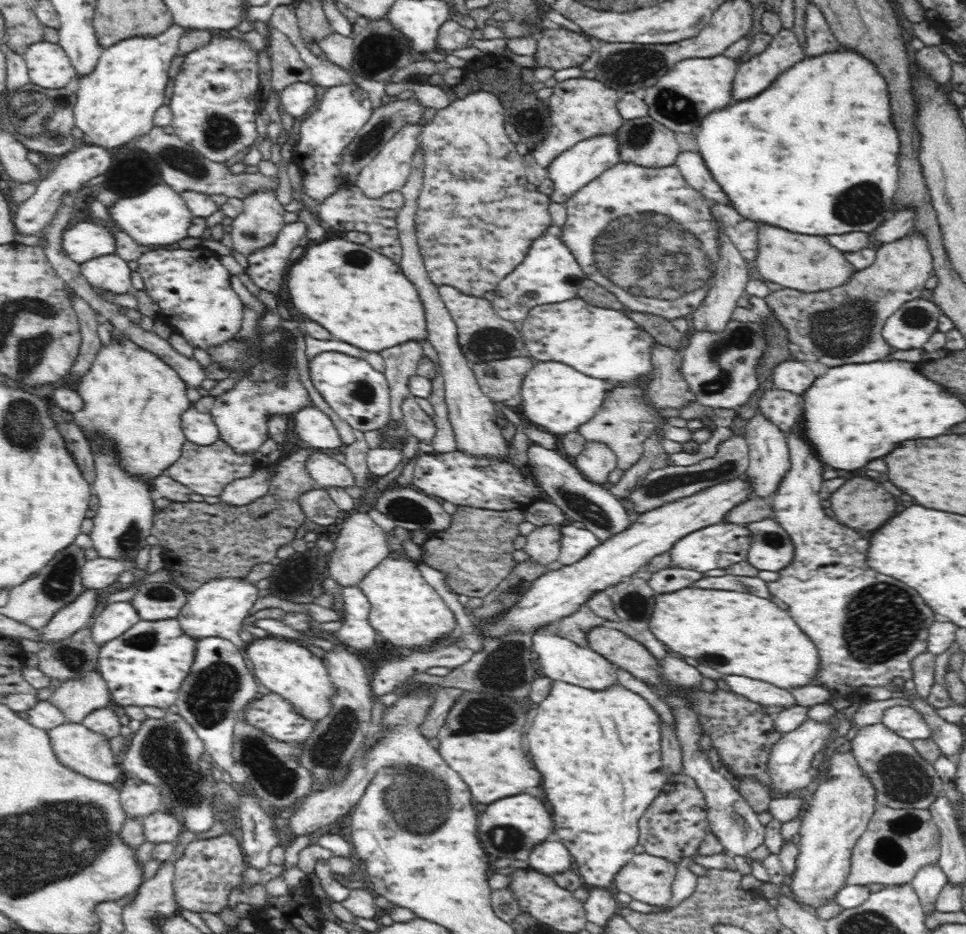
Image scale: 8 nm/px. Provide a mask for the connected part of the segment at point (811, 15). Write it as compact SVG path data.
M811 2L806 10L806 47L805 56L820 56L826 52L838 52L841 44L830 30L830 26L820 9Z

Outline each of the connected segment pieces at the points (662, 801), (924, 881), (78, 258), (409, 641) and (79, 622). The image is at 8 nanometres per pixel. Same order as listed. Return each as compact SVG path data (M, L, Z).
M684 773L671 774L660 794L654 802L643 812L638 820L639 844L644 847L644 853L657 858L666 858L680 864L682 859L696 856L704 838L711 833L709 816L707 813L707 802L703 792L698 788L696 781Z
M938 864L925 866L911 881L910 884L917 892L917 896L920 898L921 906L927 916L936 911L934 902L938 900L938 894L940 894L940 891L947 883L948 878Z
M92 221L71 224L61 238L63 251L78 264L115 252L114 235Z
M391 556L384 558L380 564L377 564L368 574L357 584L357 587L367 596L371 604L368 621L374 627L378 635L384 637L381 642L391 644L393 649L409 650L416 652L428 650L436 647L440 640L446 640L446 635L452 633L456 628L457 620L455 614L446 606L443 598L432 588L420 573L417 562L404 557L396 559Z
M83 588L83 592L80 592L74 602L60 608L50 618L48 624L40 629L41 645L65 640L80 628L89 625L90 616L92 616L92 612L94 612L94 608L98 604L96 596L98 596L98 590Z

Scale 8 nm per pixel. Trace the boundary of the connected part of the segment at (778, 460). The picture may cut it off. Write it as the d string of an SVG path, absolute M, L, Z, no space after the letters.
M757 411L755 416L747 423L743 430L750 462L745 478L754 489L754 496L762 499L770 499L777 491L778 484L782 482L782 476L790 470L790 455L788 452L787 434L782 433L780 428L770 423L766 416Z

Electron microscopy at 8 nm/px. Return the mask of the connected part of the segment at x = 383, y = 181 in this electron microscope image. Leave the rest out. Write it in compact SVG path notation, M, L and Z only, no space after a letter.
M404 124L404 128L387 140L377 151L376 157L360 170L356 185L368 198L382 198L388 192L400 191L406 184L413 167L414 153L420 147L418 138L421 130L420 124Z

